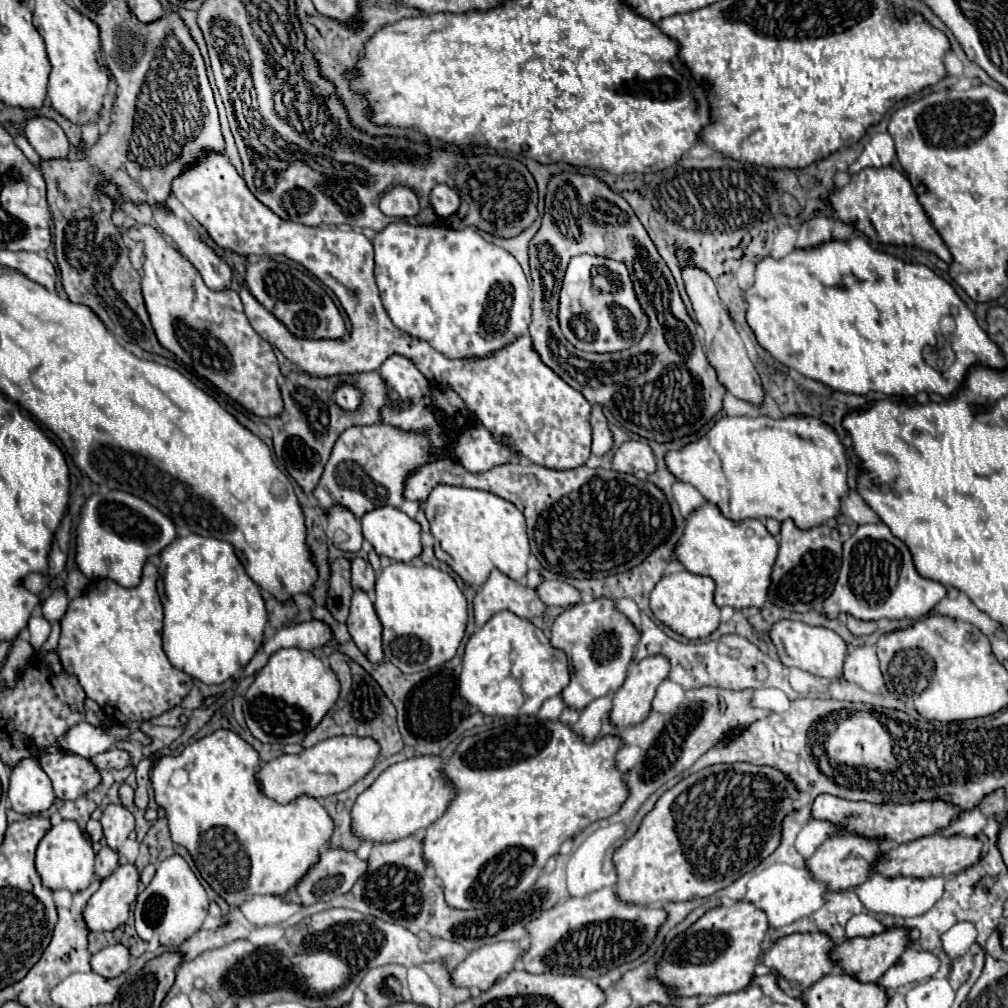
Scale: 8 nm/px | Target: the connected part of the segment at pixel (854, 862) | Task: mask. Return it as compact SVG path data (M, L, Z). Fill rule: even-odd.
M856 834L830 836L806 860L806 868L808 868L808 872L812 874L814 880L826 882L826 888L830 892L852 890L852 886L858 886L860 882L864 882L864 878L870 876L868 866L872 866L872 858L876 858L876 854L880 854L878 844L880 844L878 840L868 840L868 838L862 838L862 836L856 836Z

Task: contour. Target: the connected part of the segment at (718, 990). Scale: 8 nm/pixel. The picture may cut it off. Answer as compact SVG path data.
M750 902L716 906L700 916L686 932L678 934L656 964L656 978L678 998L730 994L742 990L752 980L752 970L760 962L760 944L768 932L768 918Z

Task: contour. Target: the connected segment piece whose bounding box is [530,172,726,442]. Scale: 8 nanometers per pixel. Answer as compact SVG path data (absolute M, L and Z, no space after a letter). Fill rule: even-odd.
M564 172L550 180L542 226L530 242L530 268L534 282L530 334L536 342L536 352L546 366L552 366L590 404L606 406L624 428L656 442L694 434L722 410L726 390L706 360L696 336L696 324L686 312L672 272L630 204L596 176ZM578 254L620 260L634 274L636 264L642 264L640 276L650 280L644 286L658 296L652 296L650 306L644 306L652 326L636 348L620 354L588 354L576 350L560 332L558 298L562 278L570 258Z

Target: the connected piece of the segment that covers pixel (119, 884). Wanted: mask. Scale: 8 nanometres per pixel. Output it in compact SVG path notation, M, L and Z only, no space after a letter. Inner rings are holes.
M132 862L120 864L116 872L102 882L84 910L90 932L116 930L128 920L130 904L138 896L138 882L140 874Z

